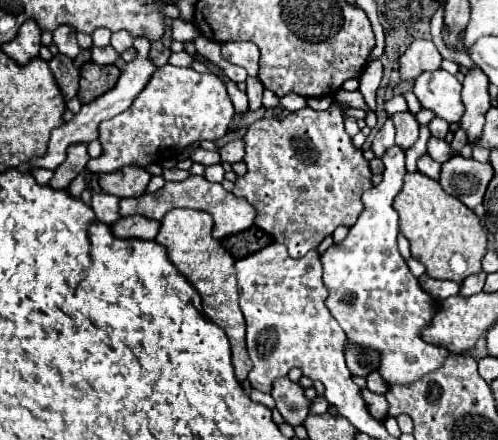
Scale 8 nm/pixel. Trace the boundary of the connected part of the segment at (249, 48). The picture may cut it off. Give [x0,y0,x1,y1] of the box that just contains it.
[221,42,259,76]

